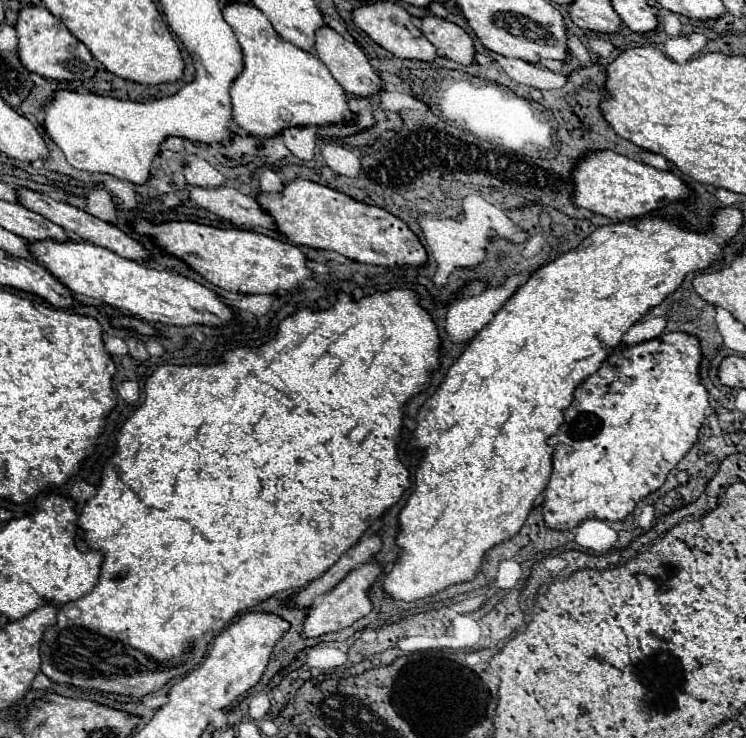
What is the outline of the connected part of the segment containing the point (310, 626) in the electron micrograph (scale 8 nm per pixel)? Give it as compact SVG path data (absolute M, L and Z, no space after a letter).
M367 562L361 568L351 570L331 592L325 594L325 598L321 598L321 602L317 606L313 606L309 610L309 616L307 616L303 630L301 630L301 636L303 638L315 638L315 636L321 636L327 632L337 632L341 628L351 626L355 620L367 616L373 610L371 600L367 596L367 590L371 588L371 584L377 580L379 574L381 574L381 566L375 562Z

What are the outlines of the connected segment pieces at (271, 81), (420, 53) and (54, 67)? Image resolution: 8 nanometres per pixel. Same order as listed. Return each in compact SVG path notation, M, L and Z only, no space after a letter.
M229 4L223 8L225 22L233 28L241 48L245 68L239 78L231 86L233 98L233 120L251 136L259 138L273 138L273 134L281 134L289 126L327 126L327 124L353 124L353 112L347 104L345 90L339 82L331 76L329 68L311 52L305 52L291 42L283 40L267 20L267 16L249 4Z
M369 2L361 8L353 10L353 22L369 34L371 40L375 40L379 46L383 46L387 52L391 52L397 58L411 58L411 60L423 60L433 62L437 56L437 48L421 34L421 30L411 22L411 16L393 2Z
M31 6L21 10L15 30L19 36L19 58L29 72L35 72L47 80L83 82L93 78L95 72L99 70L99 62L93 58L87 46L79 42L67 30L67 26L43 6Z

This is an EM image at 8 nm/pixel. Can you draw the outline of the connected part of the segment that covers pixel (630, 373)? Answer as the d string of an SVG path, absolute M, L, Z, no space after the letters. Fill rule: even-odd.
M671 332L659 338L613 352L601 368L585 378L569 408L563 410L565 424L549 438L553 448L553 472L543 492L543 520L551 530L573 530L587 518L623 520L643 498L655 492L667 474L697 442L697 432L709 410L709 394L699 378L699 342L691 334Z

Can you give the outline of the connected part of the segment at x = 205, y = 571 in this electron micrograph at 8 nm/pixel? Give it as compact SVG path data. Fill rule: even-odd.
M399 288L399 290L389 290L389 292L377 292L373 296L367 296L367 298L361 298L359 302L355 302L351 296L339 292L339 298L337 302L327 308L327 310L309 310L309 308L301 308L297 314L285 318L281 324L279 324L279 332L277 332L277 338L271 340L269 344L261 346L261 348L235 348L231 352L225 354L225 360L221 364L215 364L215 366L207 366L207 368L201 368L201 366L161 366L153 372L153 376L147 380L145 384L145 400L143 404L131 414L131 418L123 424L121 428L121 434L117 438L117 452L115 456L109 458L109 462L105 464L103 468L103 474L101 474L101 484L97 488L97 494L83 506L81 514L79 514L79 530L83 532L81 538L75 538L77 542L77 548L79 550L99 550L103 554L103 564L101 564L101 574L99 574L99 582L95 584L95 588L83 596L81 600L75 600L75 602L67 602L63 606L57 608L57 622L53 626L49 626L43 634L43 640L41 640L41 672L53 680L53 682L59 682L59 684L69 684L69 686L75 686L75 688L85 688L85 690L101 690L101 692L113 692L113 694L125 694L125 696L135 696L135 698L141 698L145 694L151 694L155 690L161 690L169 680L173 678L179 678L183 674L187 674L189 670L193 670L201 660L203 660L203 654L207 650L207 646L211 644L211 640L225 628L229 626L239 614L243 614L247 608L253 608L261 602L265 602L267 598L271 598L273 594L279 594L279 592L291 592L291 590L297 590L297 588L303 588L305 584L313 582L315 578L319 578L325 570L329 570L337 558L349 550L359 538L361 534L387 510L391 508L401 496L403 492L409 488L409 470L407 466L399 460L399 454L397 454L397 444L399 444L399 432L401 432L401 426L403 426L403 404L419 394L427 384L429 384L429 378L431 378L431 372L437 368L437 360L439 360L439 334L437 334L437 326L433 324L431 316L419 306L419 298L407 290L407 288Z

